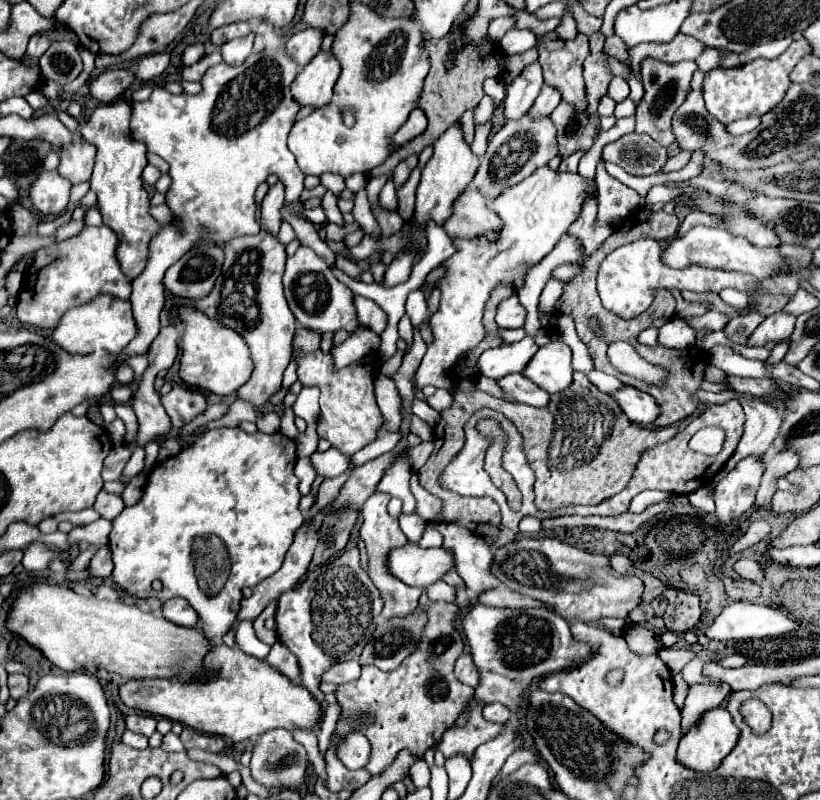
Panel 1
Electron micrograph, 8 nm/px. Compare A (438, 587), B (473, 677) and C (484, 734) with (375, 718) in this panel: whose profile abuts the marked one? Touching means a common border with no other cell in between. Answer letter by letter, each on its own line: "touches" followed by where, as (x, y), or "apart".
A: touches (441, 600)
B: touches (456, 675)
C: touches (443, 734)

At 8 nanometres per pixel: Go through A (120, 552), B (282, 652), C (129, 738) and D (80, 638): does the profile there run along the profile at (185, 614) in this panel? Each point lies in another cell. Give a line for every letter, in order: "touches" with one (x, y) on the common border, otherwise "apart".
A: touches (187, 601)
B: apart
C: apart
D: touches (177, 624)

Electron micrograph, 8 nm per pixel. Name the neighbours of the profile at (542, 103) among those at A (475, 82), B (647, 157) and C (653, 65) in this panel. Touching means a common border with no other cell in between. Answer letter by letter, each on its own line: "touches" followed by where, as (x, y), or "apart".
A: apart
B: apart
C: apart

